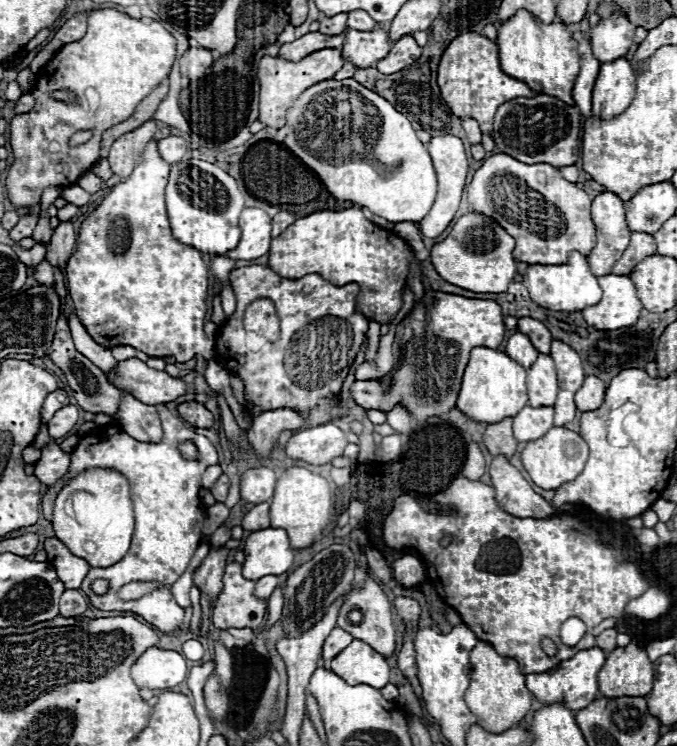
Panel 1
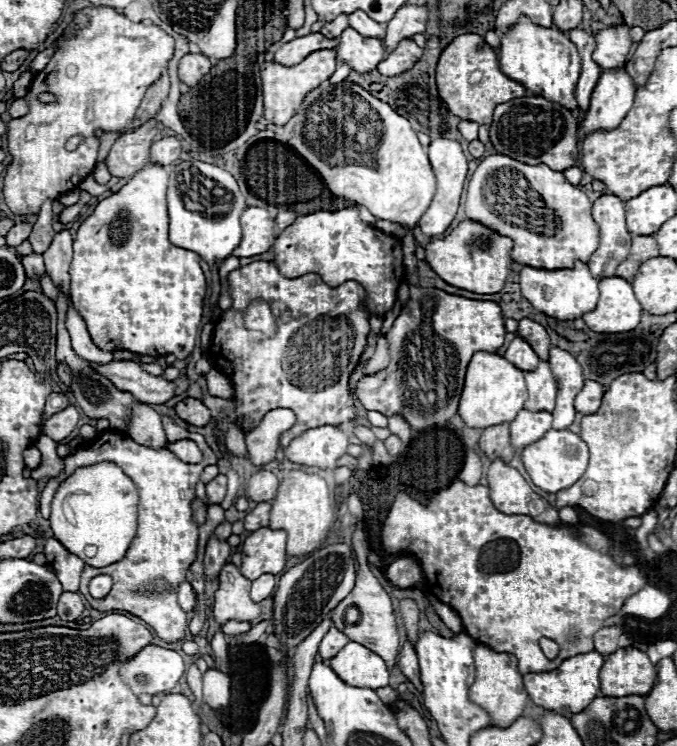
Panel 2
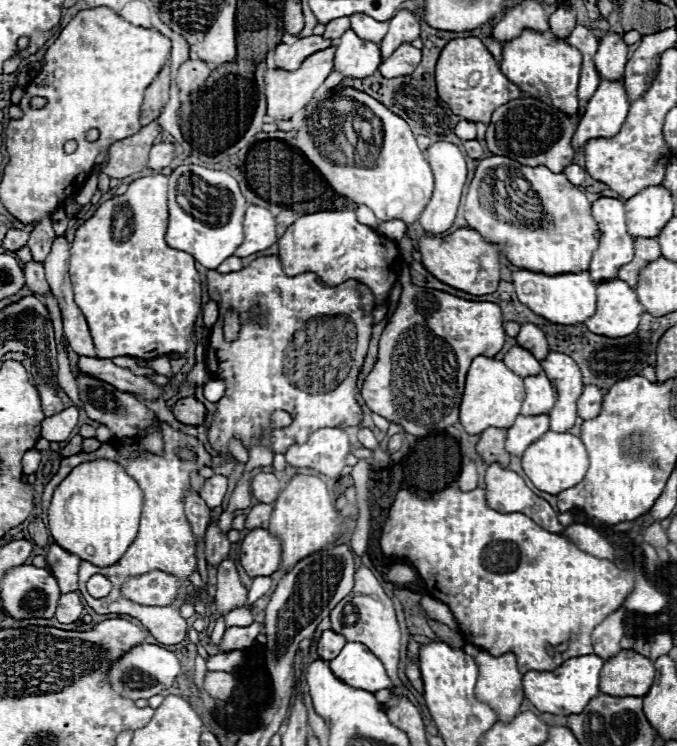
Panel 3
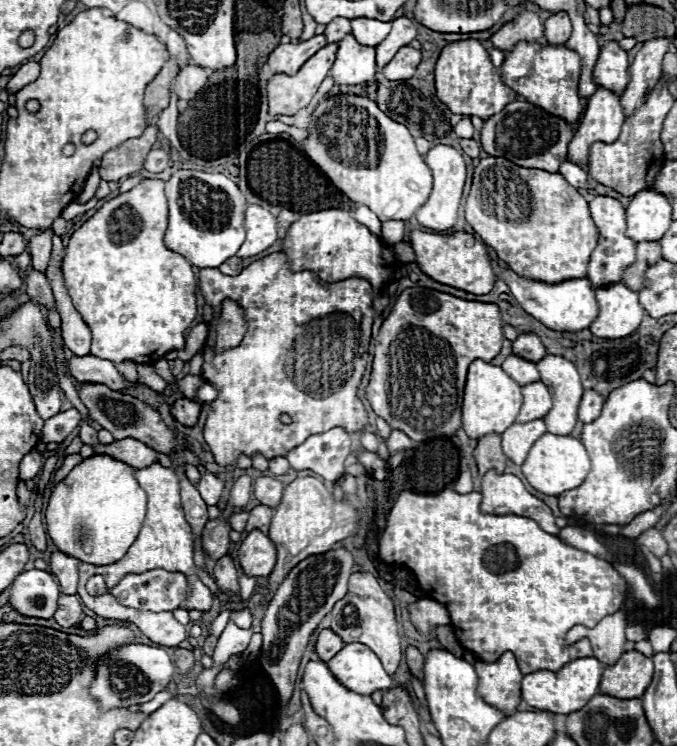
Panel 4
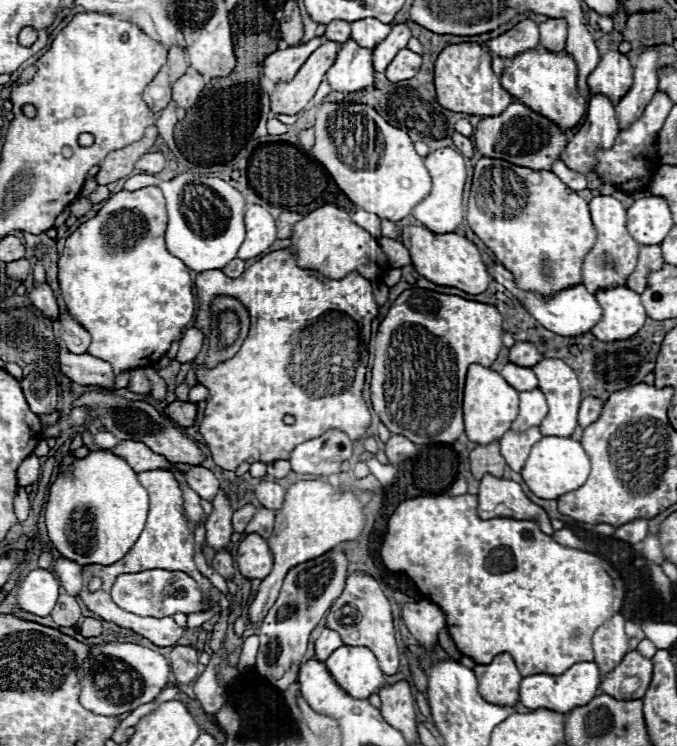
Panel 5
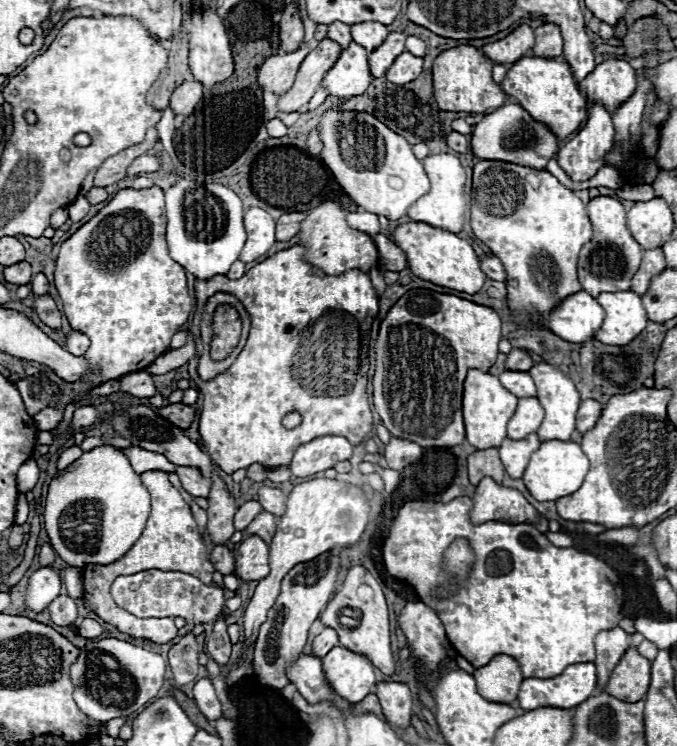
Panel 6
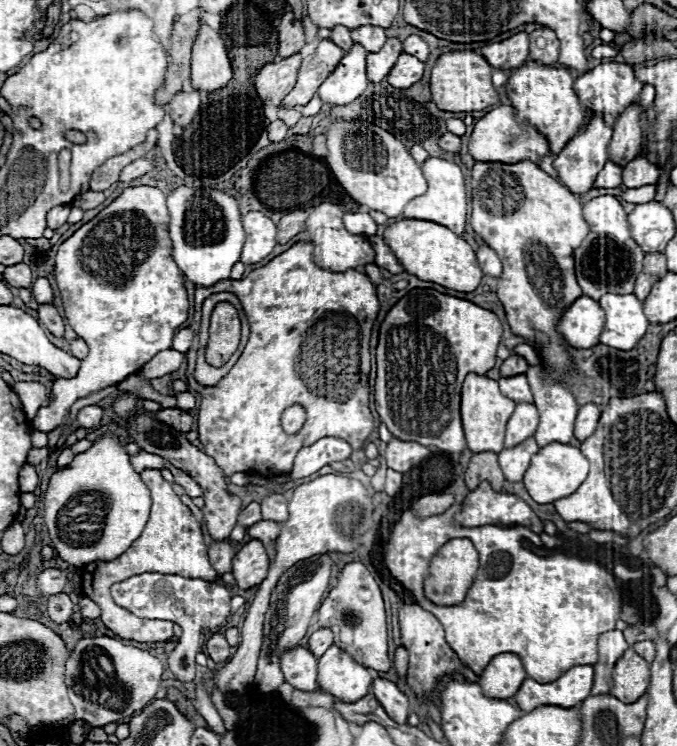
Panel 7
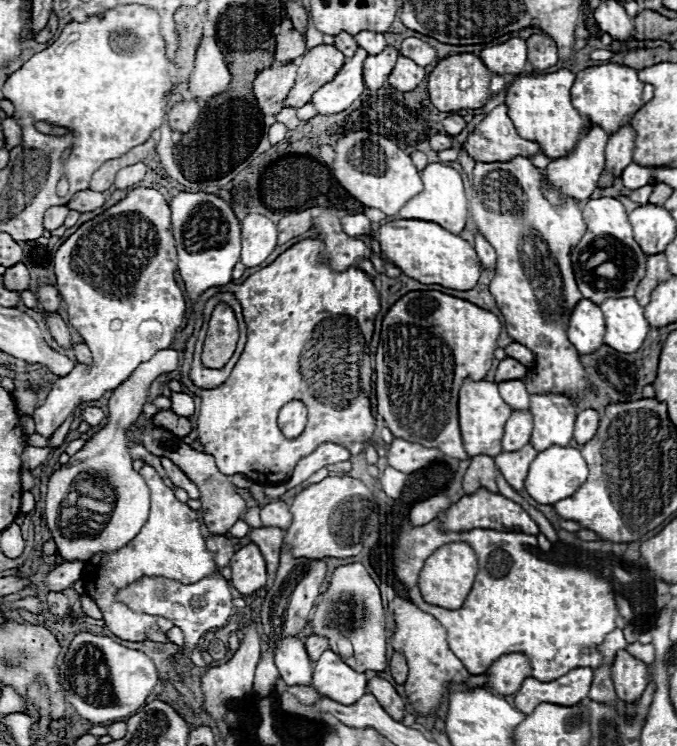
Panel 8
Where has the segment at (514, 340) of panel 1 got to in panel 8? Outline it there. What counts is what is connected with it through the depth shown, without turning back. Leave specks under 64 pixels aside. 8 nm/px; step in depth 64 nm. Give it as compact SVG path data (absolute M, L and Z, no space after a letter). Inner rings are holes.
M506 380L498 382L500 396L514 408L514 410L526 410L530 406L530 394L526 392L524 380Z

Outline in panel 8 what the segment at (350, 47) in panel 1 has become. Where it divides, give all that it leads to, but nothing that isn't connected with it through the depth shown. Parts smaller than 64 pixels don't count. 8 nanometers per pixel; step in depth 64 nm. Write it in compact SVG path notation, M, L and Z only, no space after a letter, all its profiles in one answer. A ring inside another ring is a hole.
M358 48L352 58L346 58L342 70L338 70L338 74L328 84L314 92L312 102L318 114L342 112L364 92L366 86L362 78L362 66L366 56L366 50Z

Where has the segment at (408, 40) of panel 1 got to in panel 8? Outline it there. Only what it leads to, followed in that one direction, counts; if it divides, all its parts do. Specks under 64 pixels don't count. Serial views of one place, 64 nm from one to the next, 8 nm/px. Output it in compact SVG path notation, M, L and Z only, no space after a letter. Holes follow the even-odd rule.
M398 56L398 62L396 62L392 74L388 76L388 82L396 90L410 92L422 82L422 78L424 78L422 66L418 66L414 60L410 60L406 56Z

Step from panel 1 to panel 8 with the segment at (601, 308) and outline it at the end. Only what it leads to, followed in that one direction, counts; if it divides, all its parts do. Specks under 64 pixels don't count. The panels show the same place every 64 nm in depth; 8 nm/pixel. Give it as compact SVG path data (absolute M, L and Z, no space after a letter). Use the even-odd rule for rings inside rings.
M634 296L606 298L600 308L606 316L604 344L624 354L638 350L650 330L650 324L644 318L644 308L638 300Z

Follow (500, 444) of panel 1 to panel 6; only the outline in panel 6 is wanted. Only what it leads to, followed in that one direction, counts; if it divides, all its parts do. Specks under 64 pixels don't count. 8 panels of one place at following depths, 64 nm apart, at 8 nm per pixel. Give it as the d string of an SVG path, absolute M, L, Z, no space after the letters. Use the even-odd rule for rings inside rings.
M498 448L476 450L474 454L470 454L468 456L468 476L472 484L478 484L484 476L492 476L500 484L504 476L504 466L502 466L502 460L498 458Z

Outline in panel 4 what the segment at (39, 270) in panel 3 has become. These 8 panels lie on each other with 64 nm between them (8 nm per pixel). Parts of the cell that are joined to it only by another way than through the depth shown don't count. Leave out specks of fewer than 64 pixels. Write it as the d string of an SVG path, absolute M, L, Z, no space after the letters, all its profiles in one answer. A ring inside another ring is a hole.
M30 268L26 274L26 290L30 294L30 300L44 304L46 308L54 306L54 296L52 296L52 288L46 282L44 272L38 272L36 268Z

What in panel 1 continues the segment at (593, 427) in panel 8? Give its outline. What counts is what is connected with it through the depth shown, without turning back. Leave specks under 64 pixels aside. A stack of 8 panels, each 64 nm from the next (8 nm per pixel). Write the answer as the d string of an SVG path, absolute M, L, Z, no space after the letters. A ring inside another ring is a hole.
M586 376L584 384L576 392L578 410L582 410L582 412L596 410L604 400L604 390L606 390L606 382L602 382L600 378L594 378L594 376Z

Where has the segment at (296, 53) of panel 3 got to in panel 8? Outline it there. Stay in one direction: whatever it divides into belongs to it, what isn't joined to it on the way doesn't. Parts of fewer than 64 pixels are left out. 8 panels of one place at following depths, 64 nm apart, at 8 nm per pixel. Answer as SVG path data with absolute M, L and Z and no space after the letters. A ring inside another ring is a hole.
M300 58L288 64L274 64L258 72L254 80L254 94L264 114L278 114L284 108L282 102L294 86L298 66L300 66Z

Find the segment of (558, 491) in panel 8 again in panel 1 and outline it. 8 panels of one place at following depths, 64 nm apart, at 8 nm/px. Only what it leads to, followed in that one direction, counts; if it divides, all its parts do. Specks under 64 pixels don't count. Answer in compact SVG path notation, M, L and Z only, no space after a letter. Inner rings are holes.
M560 426L550 428L542 438L528 442L526 448L522 450L524 468L528 470L534 484L538 484L544 490L556 490L560 484L574 480L584 470L586 458L588 458L588 446L580 438L580 434Z

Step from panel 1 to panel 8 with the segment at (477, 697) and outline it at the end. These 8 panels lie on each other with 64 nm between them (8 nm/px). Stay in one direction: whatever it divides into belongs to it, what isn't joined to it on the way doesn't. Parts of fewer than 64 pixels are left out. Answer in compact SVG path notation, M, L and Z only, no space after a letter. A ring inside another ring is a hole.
M504 654L494 660L486 670L488 682L486 690L498 696L512 696L518 692L518 686L530 676L530 664L524 654Z

